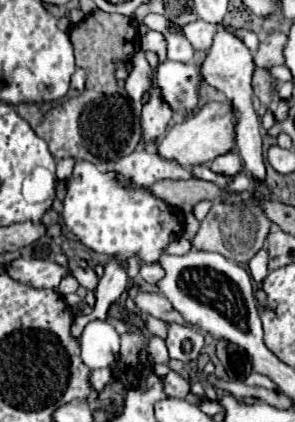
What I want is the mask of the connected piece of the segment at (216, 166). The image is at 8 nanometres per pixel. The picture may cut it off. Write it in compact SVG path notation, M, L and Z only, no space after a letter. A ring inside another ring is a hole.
M227 153L227 155L221 155L215 161L211 161L211 169L215 173L223 173L223 175L237 175L243 171L243 165L241 165L237 153Z

